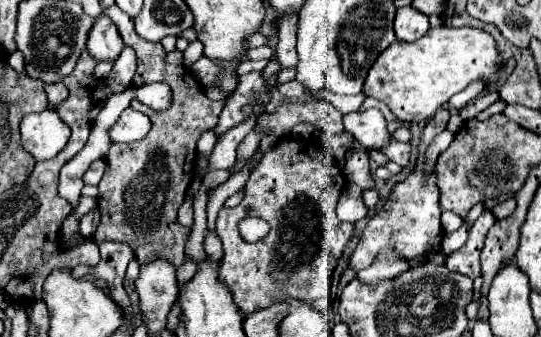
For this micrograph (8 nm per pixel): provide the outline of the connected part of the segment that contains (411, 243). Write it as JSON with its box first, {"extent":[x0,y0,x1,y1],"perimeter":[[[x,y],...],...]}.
{"extent":[349,108,451,268],"perimeter":[[[441,108],[435,112],[435,116],[427,122],[425,130],[423,130],[423,138],[421,138],[421,146],[419,146],[419,160],[417,160],[417,168],[415,172],[409,174],[409,178],[401,184],[397,184],[385,204],[385,208],[373,216],[367,224],[367,228],[363,230],[361,242],[355,248],[349,266],[351,268],[367,268],[371,266],[371,262],[375,260],[375,256],[379,254],[381,248],[391,246],[401,258],[413,258],[413,256],[425,256],[429,252],[429,248],[437,246],[441,242],[441,208],[439,208],[439,196],[437,196],[437,186],[433,180],[433,174],[429,176],[429,180],[423,180],[423,162],[425,162],[425,150],[429,146],[429,142],[433,142],[433,138],[443,132],[447,128],[447,120],[449,120],[451,112],[447,108]]]}

